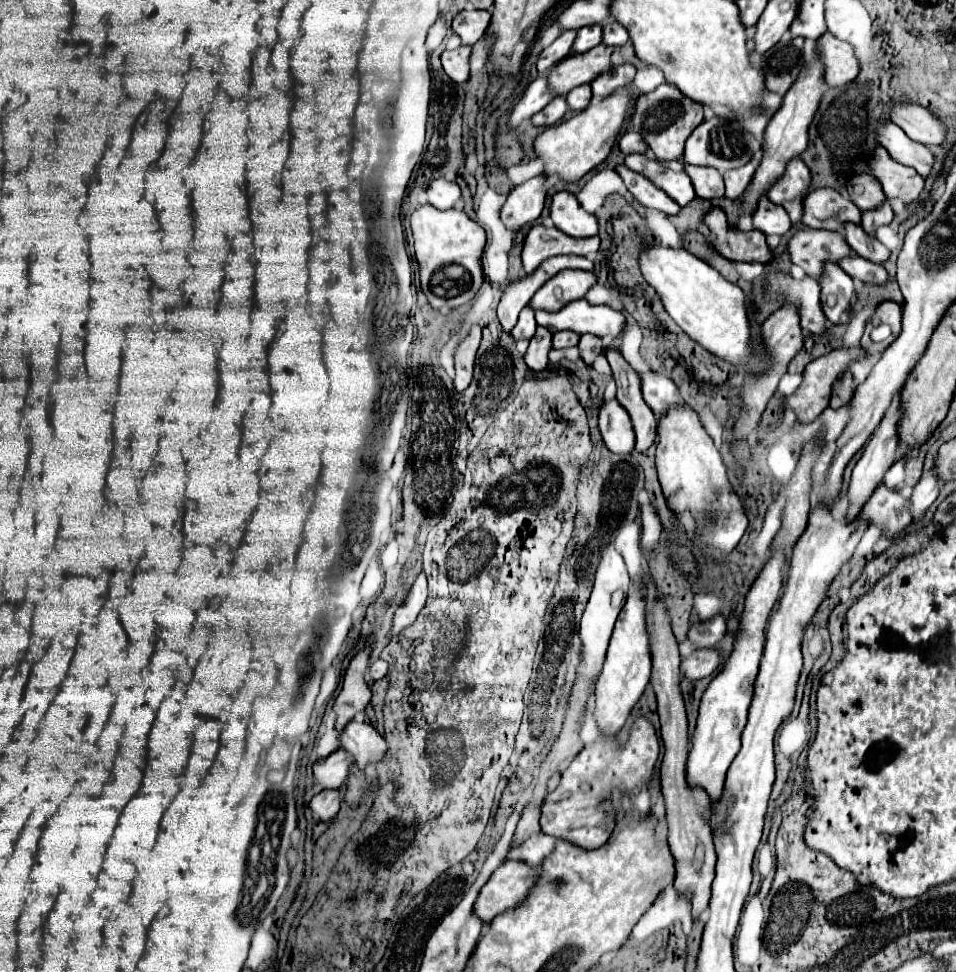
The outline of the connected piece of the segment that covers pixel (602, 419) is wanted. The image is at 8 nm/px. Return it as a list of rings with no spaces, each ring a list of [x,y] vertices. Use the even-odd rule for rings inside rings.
[[[617,398],[607,400],[599,408],[599,432],[605,446],[615,454],[629,454],[635,448],[633,424],[629,422],[629,412],[617,402]]]

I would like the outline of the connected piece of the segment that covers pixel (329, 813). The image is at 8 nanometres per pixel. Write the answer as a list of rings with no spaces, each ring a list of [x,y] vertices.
[[[323,790],[323,792],[313,796],[313,800],[309,802],[309,808],[313,810],[315,818],[327,822],[327,820],[333,820],[337,816],[339,804],[341,804],[339,790]]]

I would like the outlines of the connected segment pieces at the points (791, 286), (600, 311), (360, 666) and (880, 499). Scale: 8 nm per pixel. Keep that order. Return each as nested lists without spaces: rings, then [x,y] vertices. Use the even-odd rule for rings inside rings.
[[[769,274],[767,292],[771,296],[783,296],[787,302],[799,304],[801,326],[811,334],[825,334],[827,316],[821,308],[821,286],[813,278],[795,280],[787,274]]]
[[[585,298],[579,302],[571,302],[569,306],[561,308],[561,312],[535,312],[537,324],[545,326],[551,332],[559,330],[573,330],[577,334],[595,334],[599,338],[617,336],[623,326],[625,318],[621,312],[609,306],[593,306]]]
[[[367,642],[365,648],[361,652],[357,652],[357,656],[349,662],[345,676],[343,676],[343,688],[335,700],[335,726],[337,730],[341,730],[341,726],[345,726],[345,722],[349,722],[357,712],[361,712],[369,700],[371,700],[371,690],[363,678],[367,666],[369,666],[369,656],[373,652],[373,642]]]
[[[881,482],[865,506],[865,516],[869,524],[879,524],[885,536],[893,536],[911,524],[909,498]]]

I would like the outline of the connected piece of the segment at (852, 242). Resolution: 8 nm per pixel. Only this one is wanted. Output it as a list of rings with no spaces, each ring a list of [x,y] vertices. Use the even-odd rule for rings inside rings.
[[[849,226],[849,230],[845,230],[845,240],[861,258],[865,258],[869,262],[883,264],[889,260],[891,252],[877,238],[869,238],[861,230],[861,226]]]

